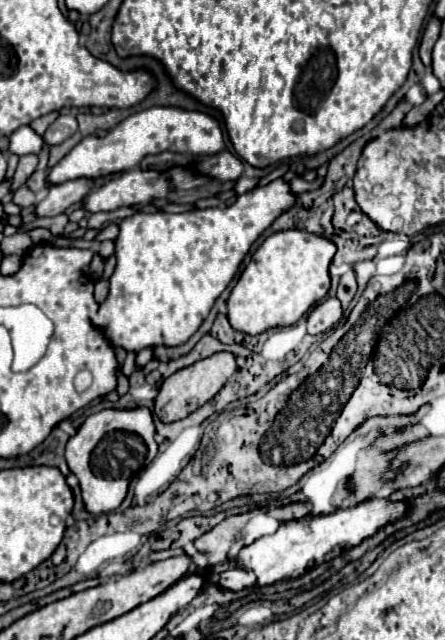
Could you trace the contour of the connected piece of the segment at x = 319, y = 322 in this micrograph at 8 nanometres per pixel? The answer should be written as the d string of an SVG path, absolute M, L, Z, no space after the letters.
M324 298L308 314L308 334L324 334L336 326L342 318L342 306L338 298Z

